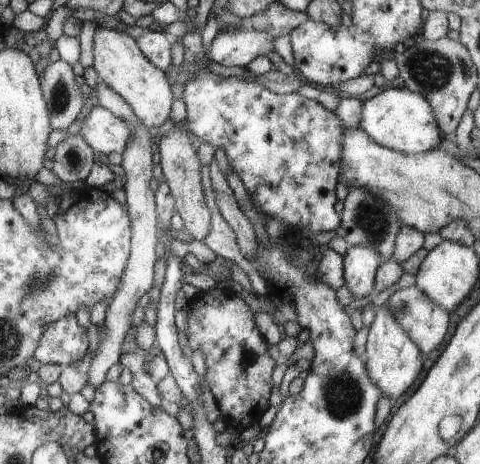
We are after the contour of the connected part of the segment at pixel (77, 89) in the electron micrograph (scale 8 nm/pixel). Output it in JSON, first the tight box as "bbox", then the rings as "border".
{"bbox":[40,60,85,130],"border":[[[64,60],[50,61],[48,67],[40,73],[44,99],[50,109],[52,129],[66,130],[79,118],[85,104],[81,87],[76,84],[72,66]]]}

